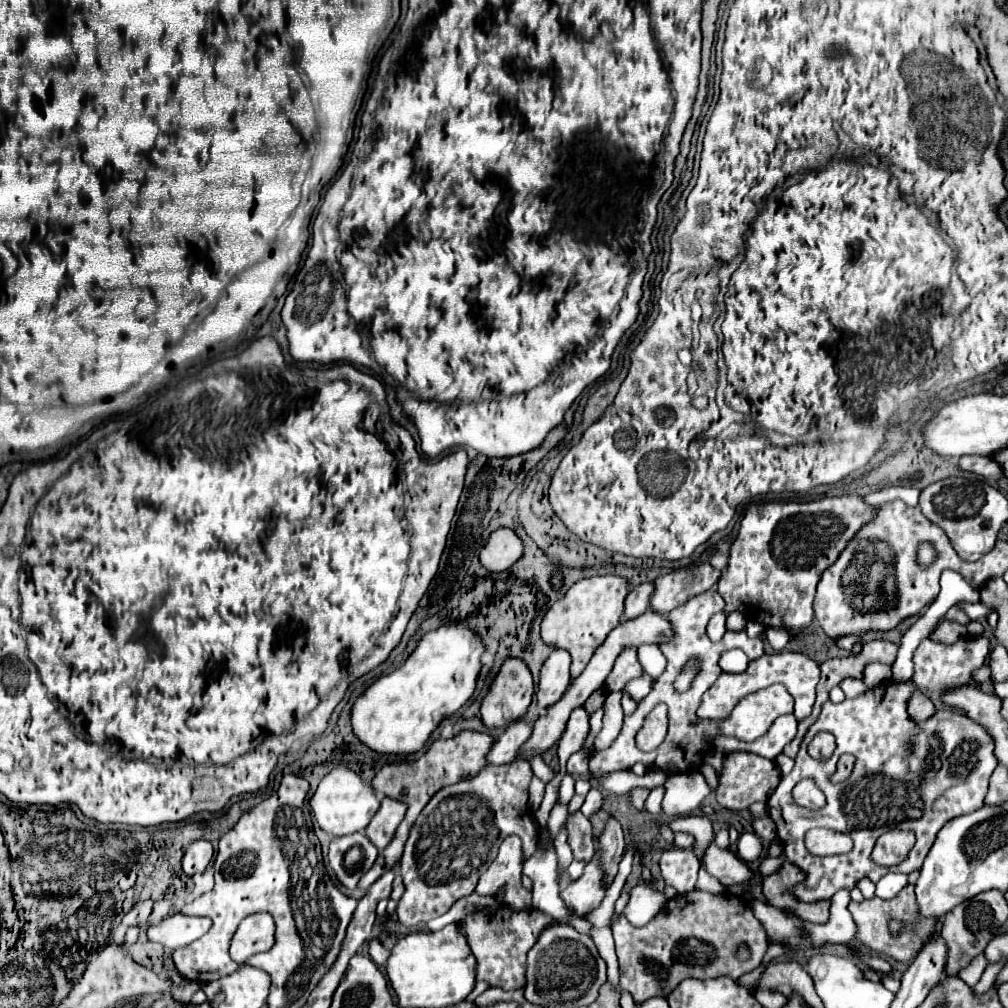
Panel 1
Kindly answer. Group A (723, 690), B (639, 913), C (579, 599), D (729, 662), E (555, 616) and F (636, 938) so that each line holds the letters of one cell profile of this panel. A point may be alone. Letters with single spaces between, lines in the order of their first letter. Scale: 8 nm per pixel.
A
B
C E
D
F

